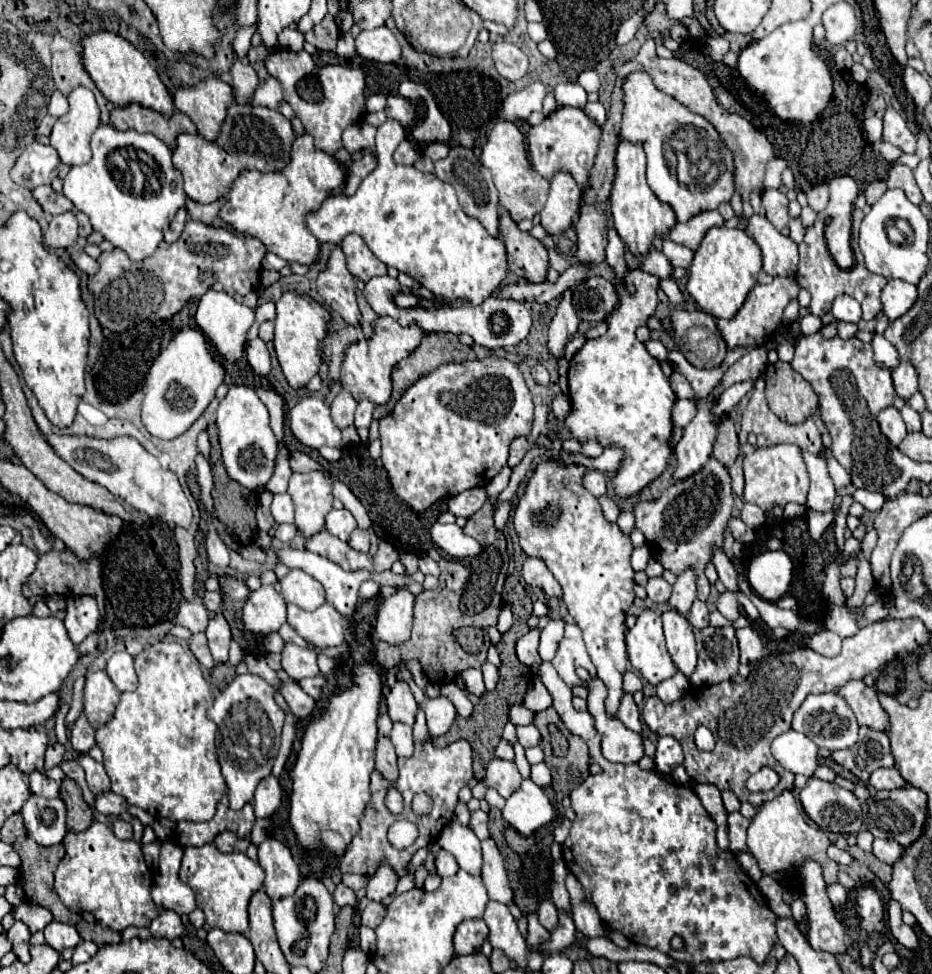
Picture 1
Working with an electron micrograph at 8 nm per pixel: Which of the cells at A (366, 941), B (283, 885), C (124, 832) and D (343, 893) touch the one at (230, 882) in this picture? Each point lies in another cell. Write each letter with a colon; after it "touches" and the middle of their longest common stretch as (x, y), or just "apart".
A: apart
B: touches (263, 871)
C: apart
D: apart

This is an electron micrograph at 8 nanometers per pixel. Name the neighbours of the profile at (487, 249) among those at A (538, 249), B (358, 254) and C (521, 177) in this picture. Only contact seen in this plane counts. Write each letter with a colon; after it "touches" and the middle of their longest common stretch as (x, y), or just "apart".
A: touches (505, 251)
B: touches (367, 246)
C: apart

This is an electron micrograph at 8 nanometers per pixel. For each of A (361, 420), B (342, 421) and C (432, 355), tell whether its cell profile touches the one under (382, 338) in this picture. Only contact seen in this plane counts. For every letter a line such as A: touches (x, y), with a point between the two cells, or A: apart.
A: touches (368, 400)
B: touches (349, 393)
C: touches (394, 367)

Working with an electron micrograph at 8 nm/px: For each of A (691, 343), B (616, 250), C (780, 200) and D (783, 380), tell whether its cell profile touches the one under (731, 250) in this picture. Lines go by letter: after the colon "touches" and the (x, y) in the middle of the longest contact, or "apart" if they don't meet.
A: touches (709, 313)
B: apart
C: apart
D: apart

